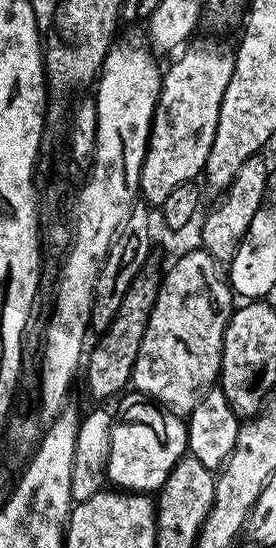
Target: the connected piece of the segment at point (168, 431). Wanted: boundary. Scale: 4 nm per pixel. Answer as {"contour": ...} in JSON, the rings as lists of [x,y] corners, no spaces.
{"contour":[[[136,401],[130,402],[125,407],[124,414],[118,417],[113,424],[110,435],[107,480],[117,490],[152,495],[164,486],[170,471],[174,471],[176,464],[188,453],[188,427],[185,418],[178,417],[175,413],[169,413],[155,404],[144,404],[148,405],[139,405]]]}

